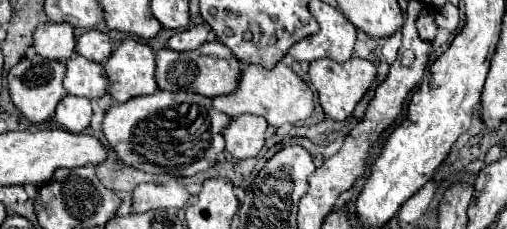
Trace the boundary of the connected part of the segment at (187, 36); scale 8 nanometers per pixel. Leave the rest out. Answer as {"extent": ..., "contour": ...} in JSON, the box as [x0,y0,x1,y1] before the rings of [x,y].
{"extent":[167,25,209,51],"contour":[[[195,25],[189,29],[183,29],[179,33],[175,33],[167,47],[175,49],[175,51],[191,51],[191,49],[199,49],[209,37],[209,29],[205,25]]]}

